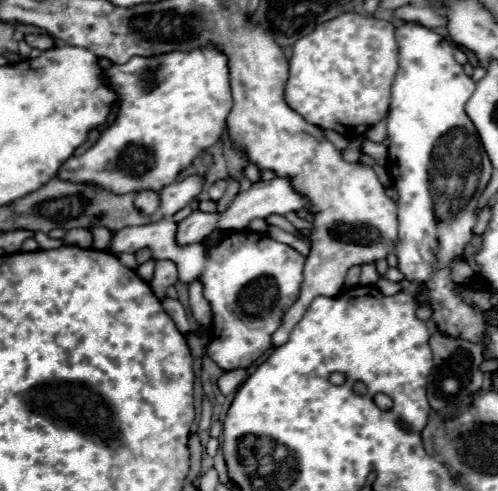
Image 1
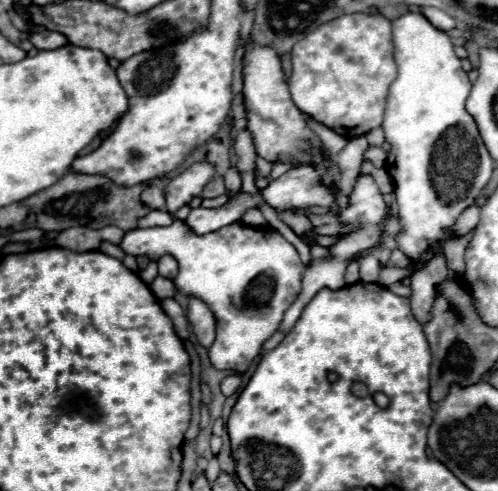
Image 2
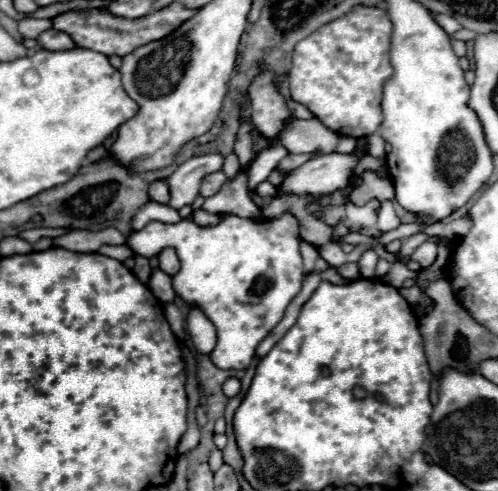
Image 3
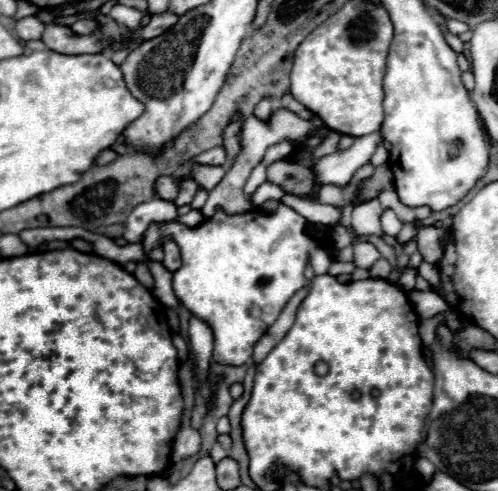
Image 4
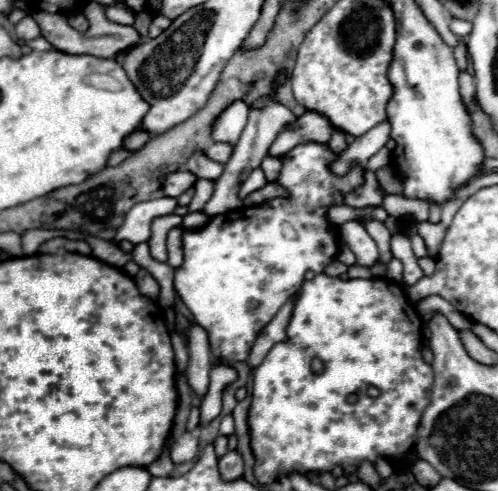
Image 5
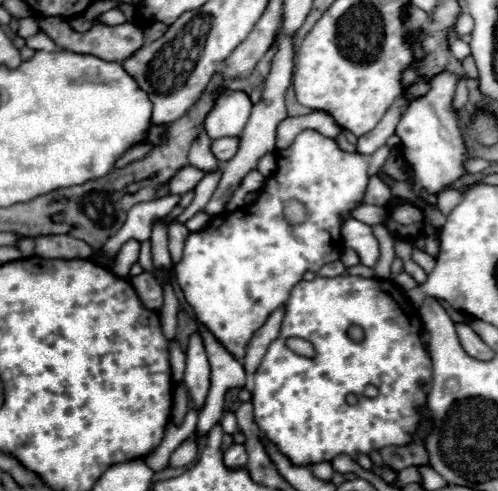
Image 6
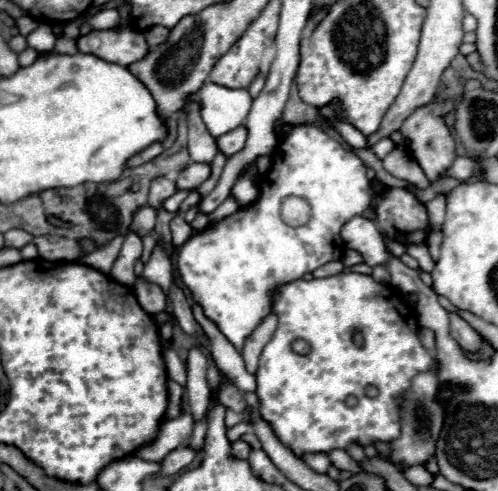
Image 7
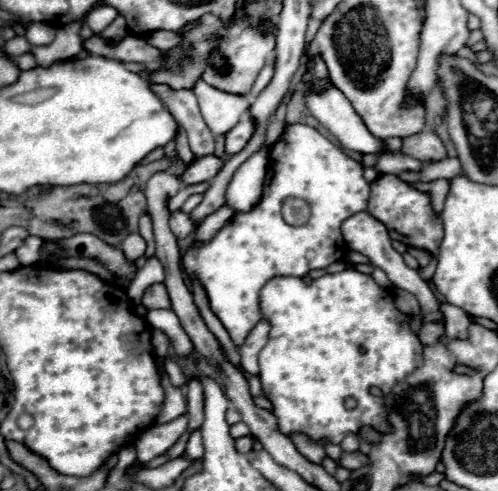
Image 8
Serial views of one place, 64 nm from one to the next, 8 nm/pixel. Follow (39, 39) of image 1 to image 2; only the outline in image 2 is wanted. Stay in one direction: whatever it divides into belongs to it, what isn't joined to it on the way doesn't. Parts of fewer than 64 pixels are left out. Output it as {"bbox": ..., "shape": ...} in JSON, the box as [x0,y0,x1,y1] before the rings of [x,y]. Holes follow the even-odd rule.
{"bbox":[30,30,68,50],"shape":[[[50,30],[32,34],[32,36],[30,36],[30,42],[32,42],[38,50],[56,50],[56,48],[68,44],[68,40],[66,40],[64,34],[60,34],[60,32],[50,32]]]}

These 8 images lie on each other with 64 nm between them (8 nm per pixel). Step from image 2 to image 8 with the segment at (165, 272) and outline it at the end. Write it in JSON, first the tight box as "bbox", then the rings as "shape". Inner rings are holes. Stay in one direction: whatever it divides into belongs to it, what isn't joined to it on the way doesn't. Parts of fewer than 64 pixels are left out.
{"bbox":[170,210,194,238],"shape":[[[176,210],[176,212],[170,214],[170,228],[172,228],[172,232],[174,232],[176,238],[186,238],[188,234],[194,232],[192,220],[190,220],[188,214],[182,212],[182,210]]]}

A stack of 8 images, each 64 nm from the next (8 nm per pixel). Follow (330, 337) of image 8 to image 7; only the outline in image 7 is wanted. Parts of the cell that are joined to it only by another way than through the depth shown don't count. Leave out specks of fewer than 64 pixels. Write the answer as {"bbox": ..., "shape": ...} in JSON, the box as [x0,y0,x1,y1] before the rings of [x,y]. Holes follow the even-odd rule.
{"bbox":[256,272,432,456],"shape":[[[340,272],[336,276],[328,276],[328,278],[314,278],[310,282],[306,280],[294,280],[282,286],[276,286],[272,290],[272,314],[278,316],[278,328],[272,336],[272,340],[264,346],[262,354],[260,354],[260,368],[256,372],[256,380],[258,380],[258,398],[260,398],[260,416],[274,428],[276,436],[294,450],[296,456],[304,456],[306,452],[330,452],[334,448],[346,448],[352,442],[358,442],[362,446],[372,444],[376,440],[382,442],[390,442],[394,438],[400,436],[400,418],[398,418],[398,402],[400,402],[400,394],[410,386],[410,380],[422,372],[428,370],[432,366],[432,356],[428,354],[428,350],[420,344],[418,340],[418,318],[416,318],[416,310],[414,306],[406,304],[404,298],[398,294],[398,290],[394,290],[392,286],[384,286],[378,284],[372,276],[364,276],[364,274],[356,274],[356,272]],[[354,334],[364,334],[364,346],[358,346],[354,342]],[[296,340],[306,340],[310,344],[310,352],[308,354],[298,354],[292,350],[292,342]],[[368,386],[376,386],[378,388],[378,396],[370,398],[366,396],[366,388]]]}

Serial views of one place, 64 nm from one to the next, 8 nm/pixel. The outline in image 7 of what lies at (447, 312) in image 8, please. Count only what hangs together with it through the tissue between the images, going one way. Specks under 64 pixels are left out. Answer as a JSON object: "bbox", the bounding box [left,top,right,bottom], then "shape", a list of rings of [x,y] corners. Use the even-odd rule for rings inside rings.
{"bbox":[450,312,482,352],"shape":[[[450,312],[450,336],[466,350],[474,352],[480,348],[482,340],[480,340],[480,334],[456,312]]]}

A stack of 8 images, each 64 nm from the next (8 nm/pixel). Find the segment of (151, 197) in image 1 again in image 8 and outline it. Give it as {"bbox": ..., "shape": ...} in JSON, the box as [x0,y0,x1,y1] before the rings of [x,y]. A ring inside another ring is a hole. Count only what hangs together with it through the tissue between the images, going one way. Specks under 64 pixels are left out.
{"bbox":[182,154,224,184],"shape":[[[212,154],[212,156],[202,156],[200,160],[194,160],[186,172],[182,174],[182,182],[184,184],[198,184],[198,182],[206,182],[206,180],[212,180],[218,170],[222,168],[224,164],[224,158]]]}

